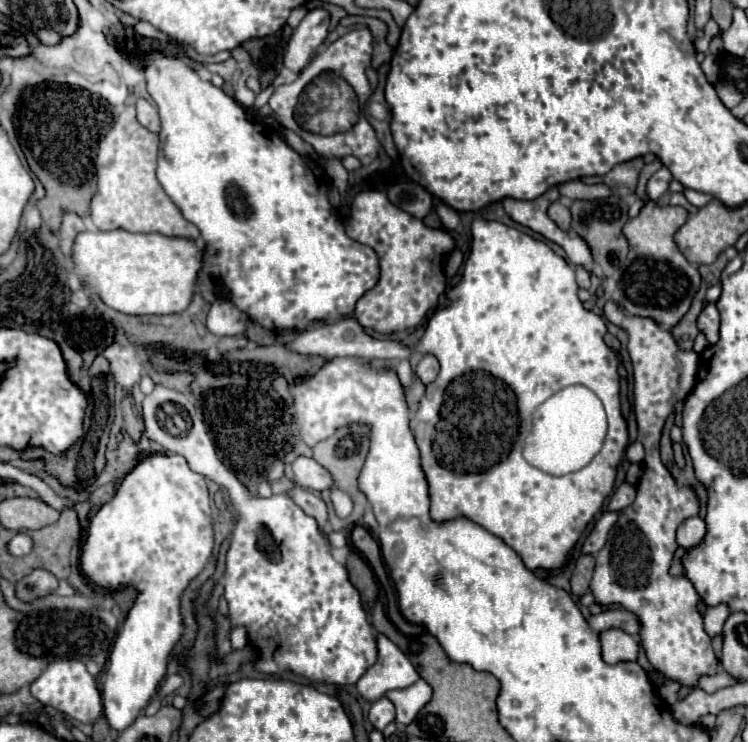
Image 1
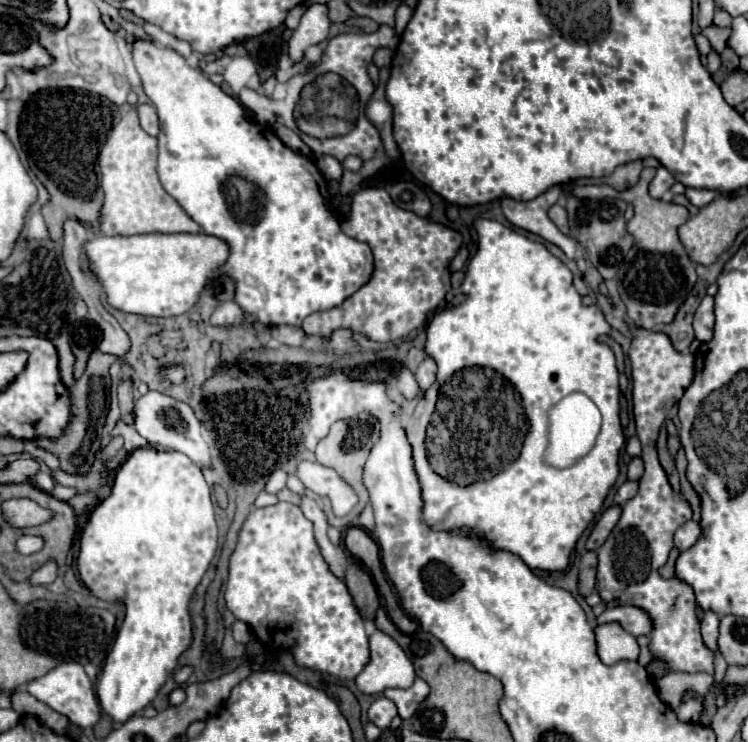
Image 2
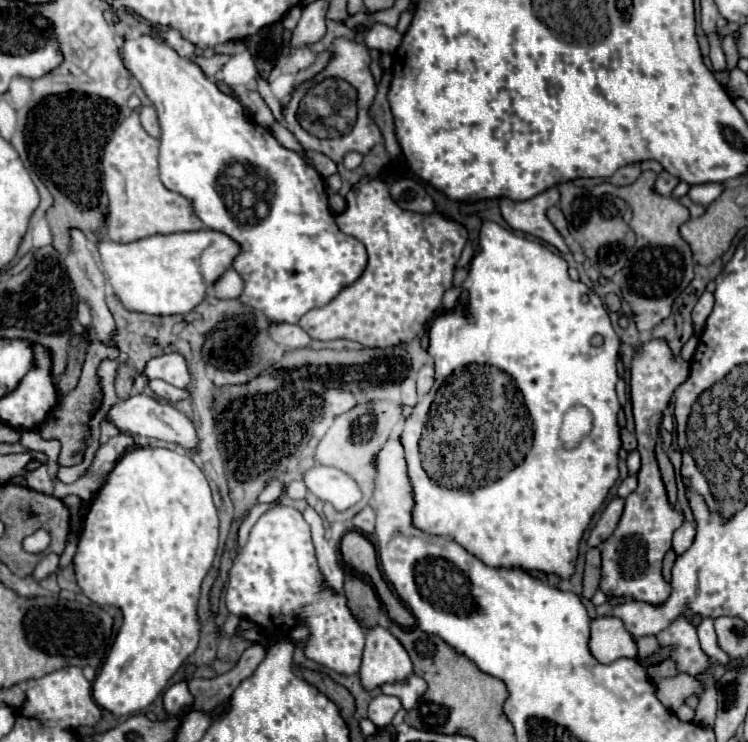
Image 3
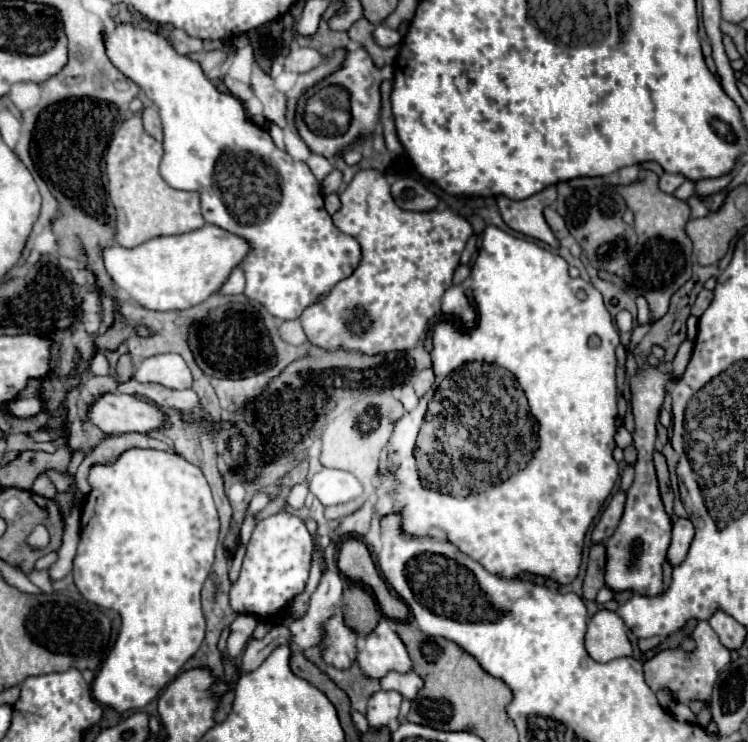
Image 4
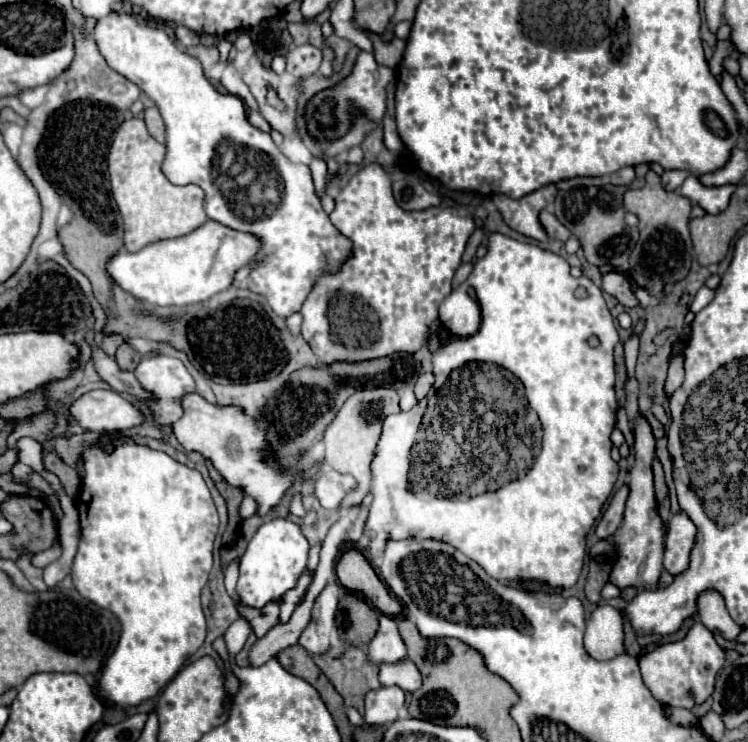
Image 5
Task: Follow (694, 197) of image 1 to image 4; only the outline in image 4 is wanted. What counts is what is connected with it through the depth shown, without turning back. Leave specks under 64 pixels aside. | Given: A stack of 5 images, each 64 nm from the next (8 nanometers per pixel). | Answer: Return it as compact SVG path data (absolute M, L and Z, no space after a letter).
M720 176L720 178L710 178L710 180L700 180L700 182L696 182L696 196L700 200L704 200L708 196L714 196L714 194L726 190L728 184L730 184L730 180L732 180L732 176Z

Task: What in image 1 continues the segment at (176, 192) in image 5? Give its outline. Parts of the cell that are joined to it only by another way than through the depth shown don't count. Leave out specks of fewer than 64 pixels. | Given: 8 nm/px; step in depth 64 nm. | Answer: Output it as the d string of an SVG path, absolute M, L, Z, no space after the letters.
M126 106L108 134L100 140L94 160L96 194L90 202L90 218L98 230L124 228L128 232L160 232L172 238L200 240L196 226L182 218L178 206L166 196L156 180L158 146L158 134L144 130L136 120L134 106Z

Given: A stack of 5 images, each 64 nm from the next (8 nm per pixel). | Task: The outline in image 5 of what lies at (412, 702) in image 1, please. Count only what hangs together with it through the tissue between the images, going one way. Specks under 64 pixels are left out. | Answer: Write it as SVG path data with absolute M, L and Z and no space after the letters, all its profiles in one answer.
M402 660L398 664L380 666L380 684L398 686L404 692L416 692L422 686L422 676L412 660Z

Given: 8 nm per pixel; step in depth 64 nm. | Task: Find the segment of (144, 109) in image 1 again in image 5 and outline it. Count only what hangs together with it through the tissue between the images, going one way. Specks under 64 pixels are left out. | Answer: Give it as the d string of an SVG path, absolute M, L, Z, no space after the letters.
M156 106L144 110L144 122L146 122L148 132L150 132L158 142L164 142L164 130L166 130L166 128L164 128L162 116L160 116L160 112L158 112Z

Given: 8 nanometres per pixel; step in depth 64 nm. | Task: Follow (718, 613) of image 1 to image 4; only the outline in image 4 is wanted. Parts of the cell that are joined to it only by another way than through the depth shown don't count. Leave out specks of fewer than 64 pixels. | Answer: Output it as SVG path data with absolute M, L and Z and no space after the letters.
M698 622L694 628L694 642L696 650L692 654L684 654L680 648L676 650L662 650L652 660L644 664L644 676L648 686L658 692L660 688L668 688L676 702L688 704L690 700L708 700L712 694L712 686L720 674L720 670L730 662L730 650L722 646L716 638L716 632L710 628L708 622Z

